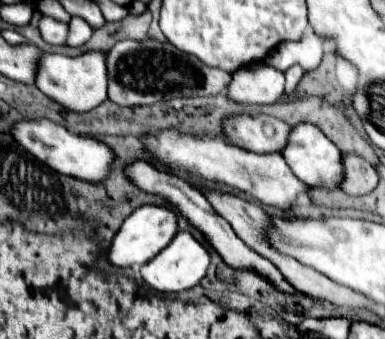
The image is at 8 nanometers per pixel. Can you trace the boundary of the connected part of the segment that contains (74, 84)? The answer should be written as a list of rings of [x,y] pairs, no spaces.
[[[43,53],[37,63],[35,87],[39,87],[39,91],[43,91],[45,95],[55,99],[69,111],[77,111],[77,113],[91,111],[107,99],[105,55],[103,53],[83,53],[79,57],[67,57],[67,55]]]

